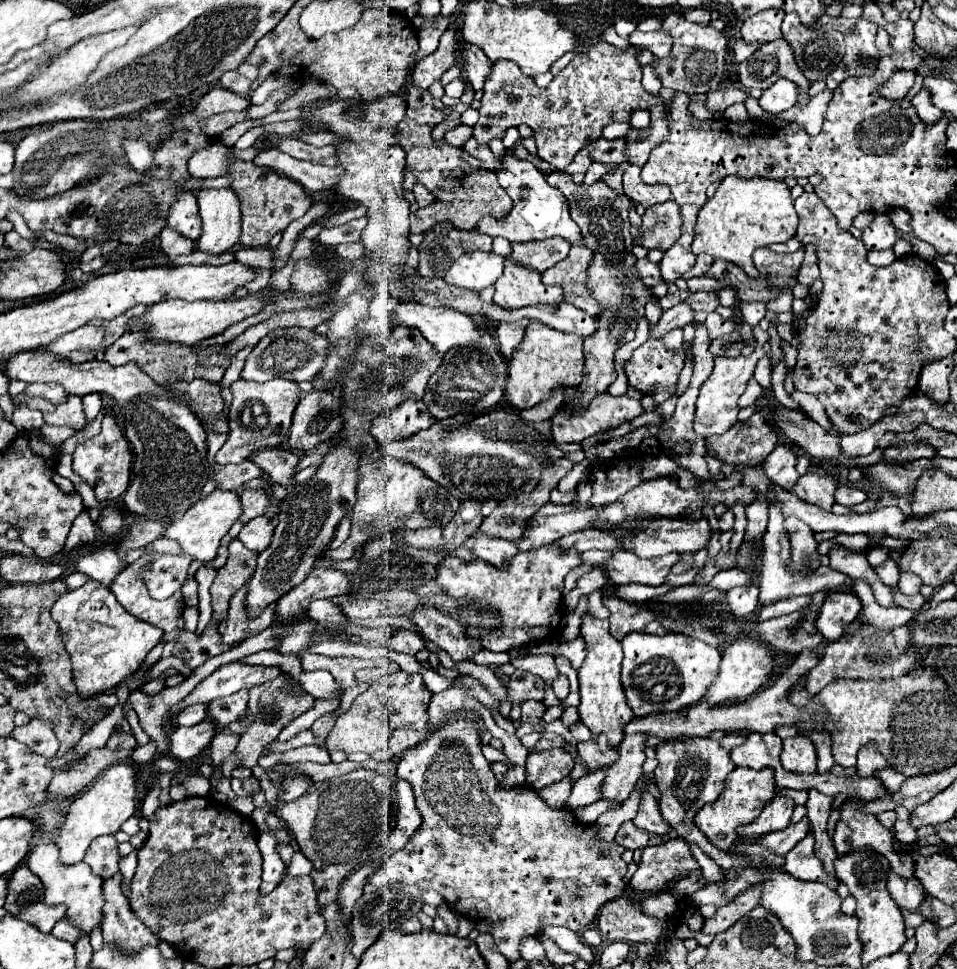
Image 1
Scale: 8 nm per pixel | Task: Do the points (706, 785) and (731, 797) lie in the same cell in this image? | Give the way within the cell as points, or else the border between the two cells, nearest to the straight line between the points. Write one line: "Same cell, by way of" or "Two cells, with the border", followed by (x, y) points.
Two cells, with the border (694, 823), (698, 810), (702, 806), (715, 802), (718, 799), (718, 796), (724, 791), (728, 776), (737, 767)

